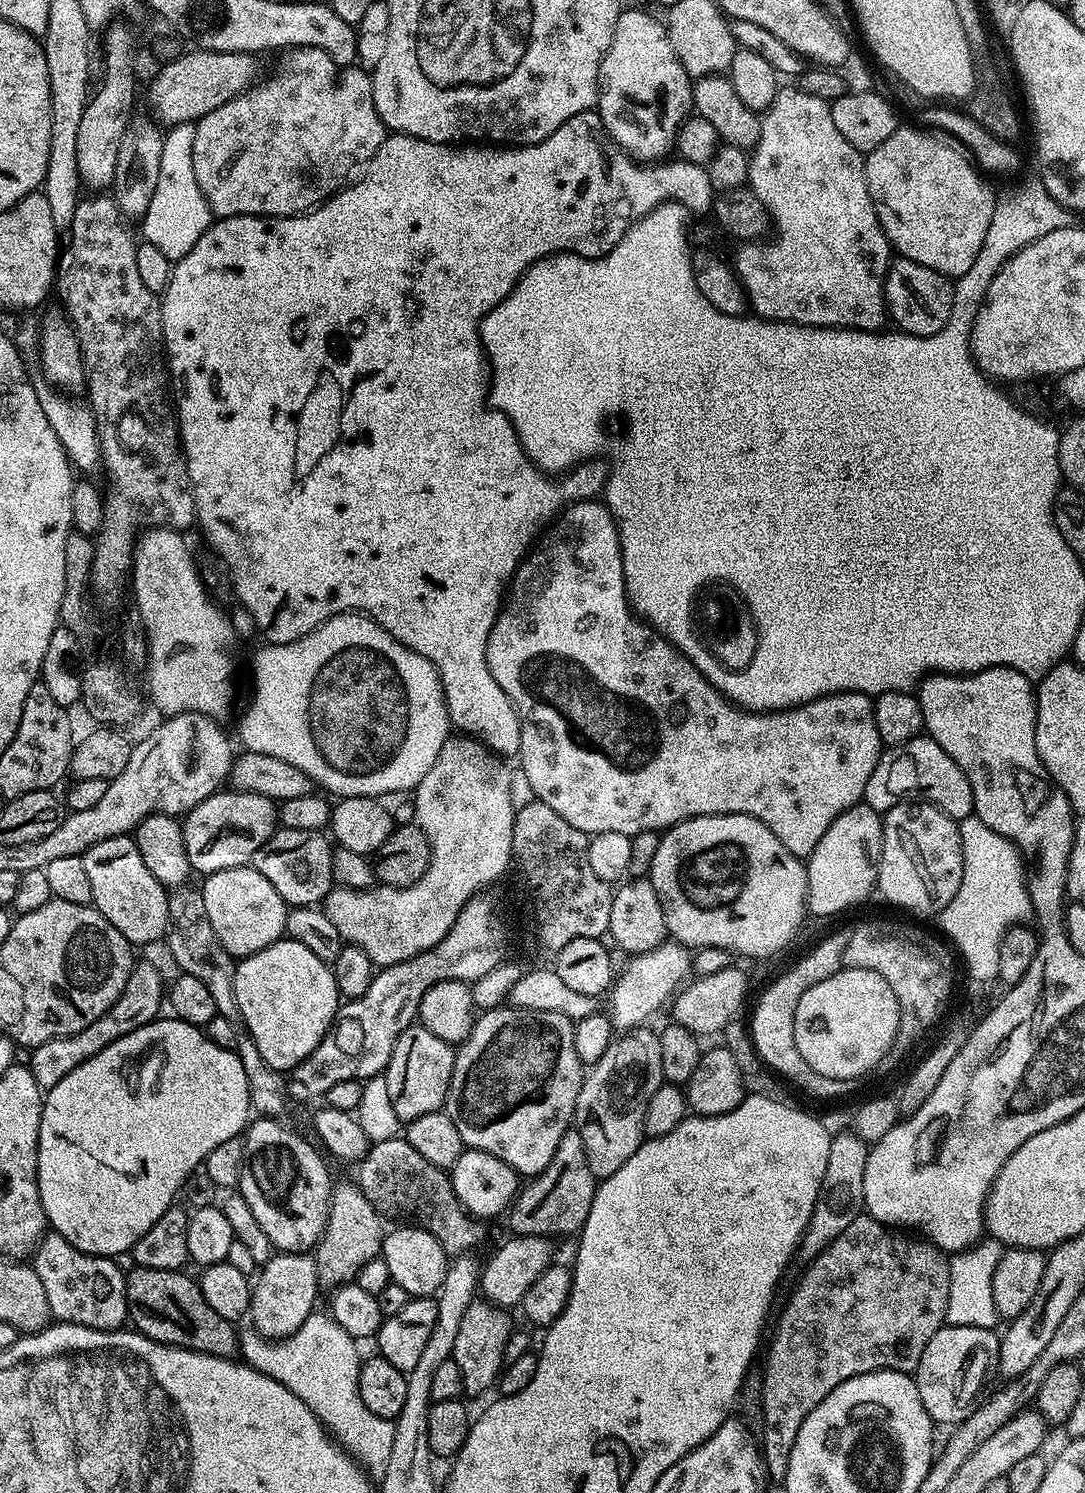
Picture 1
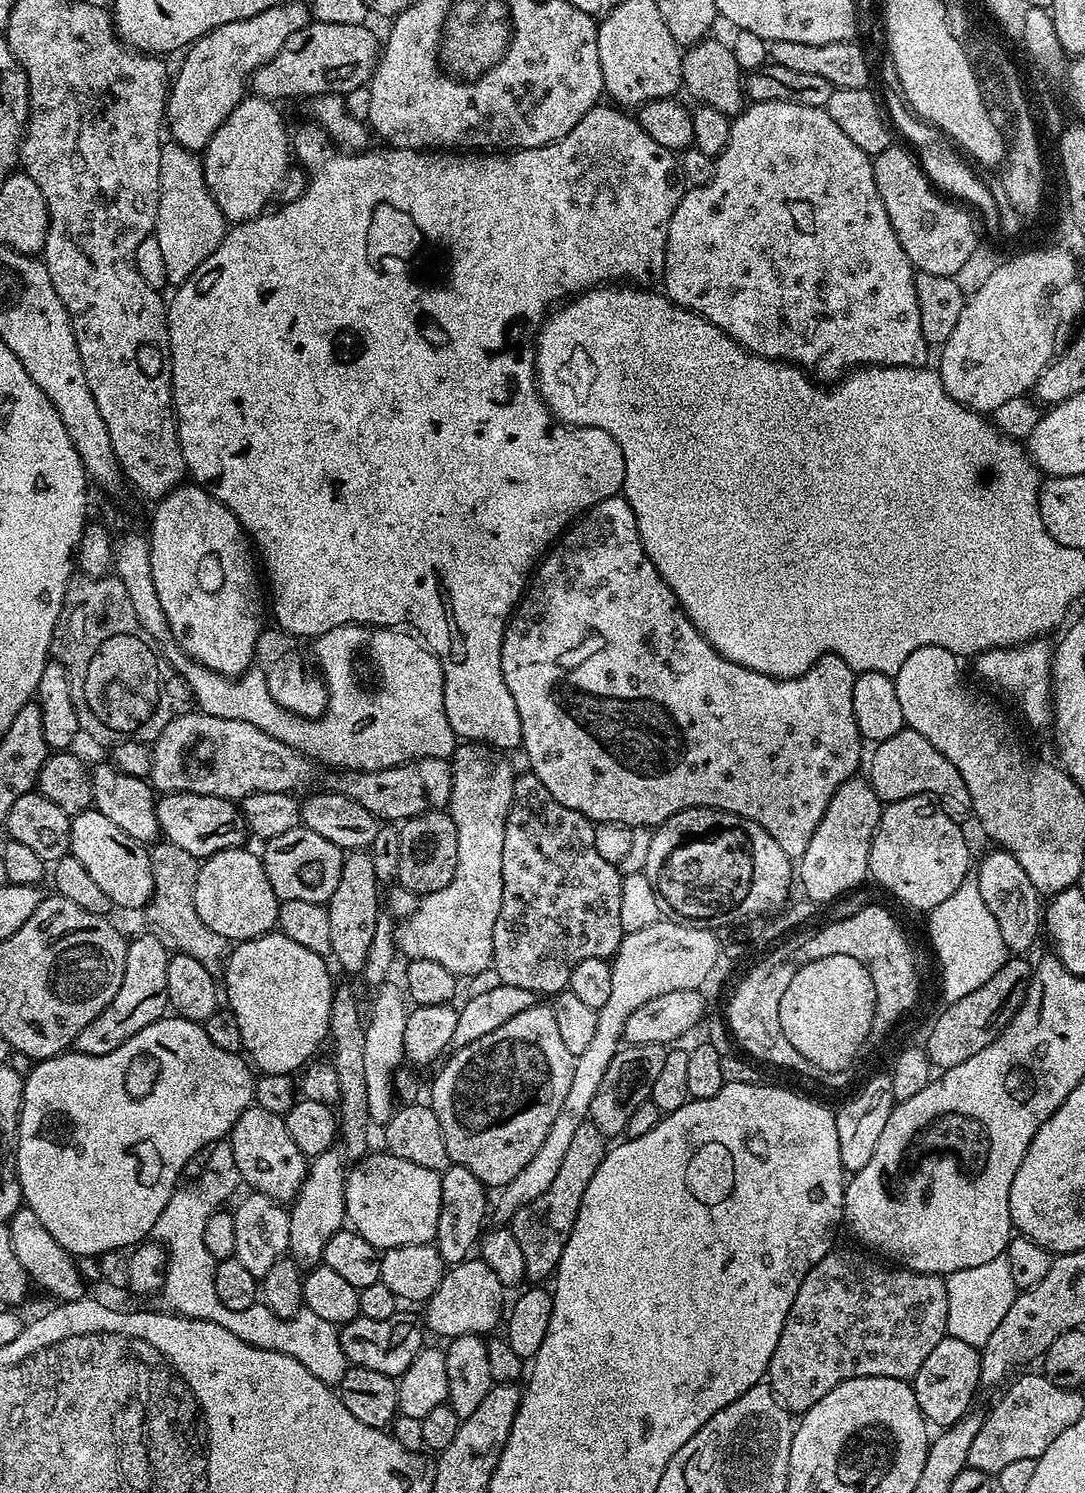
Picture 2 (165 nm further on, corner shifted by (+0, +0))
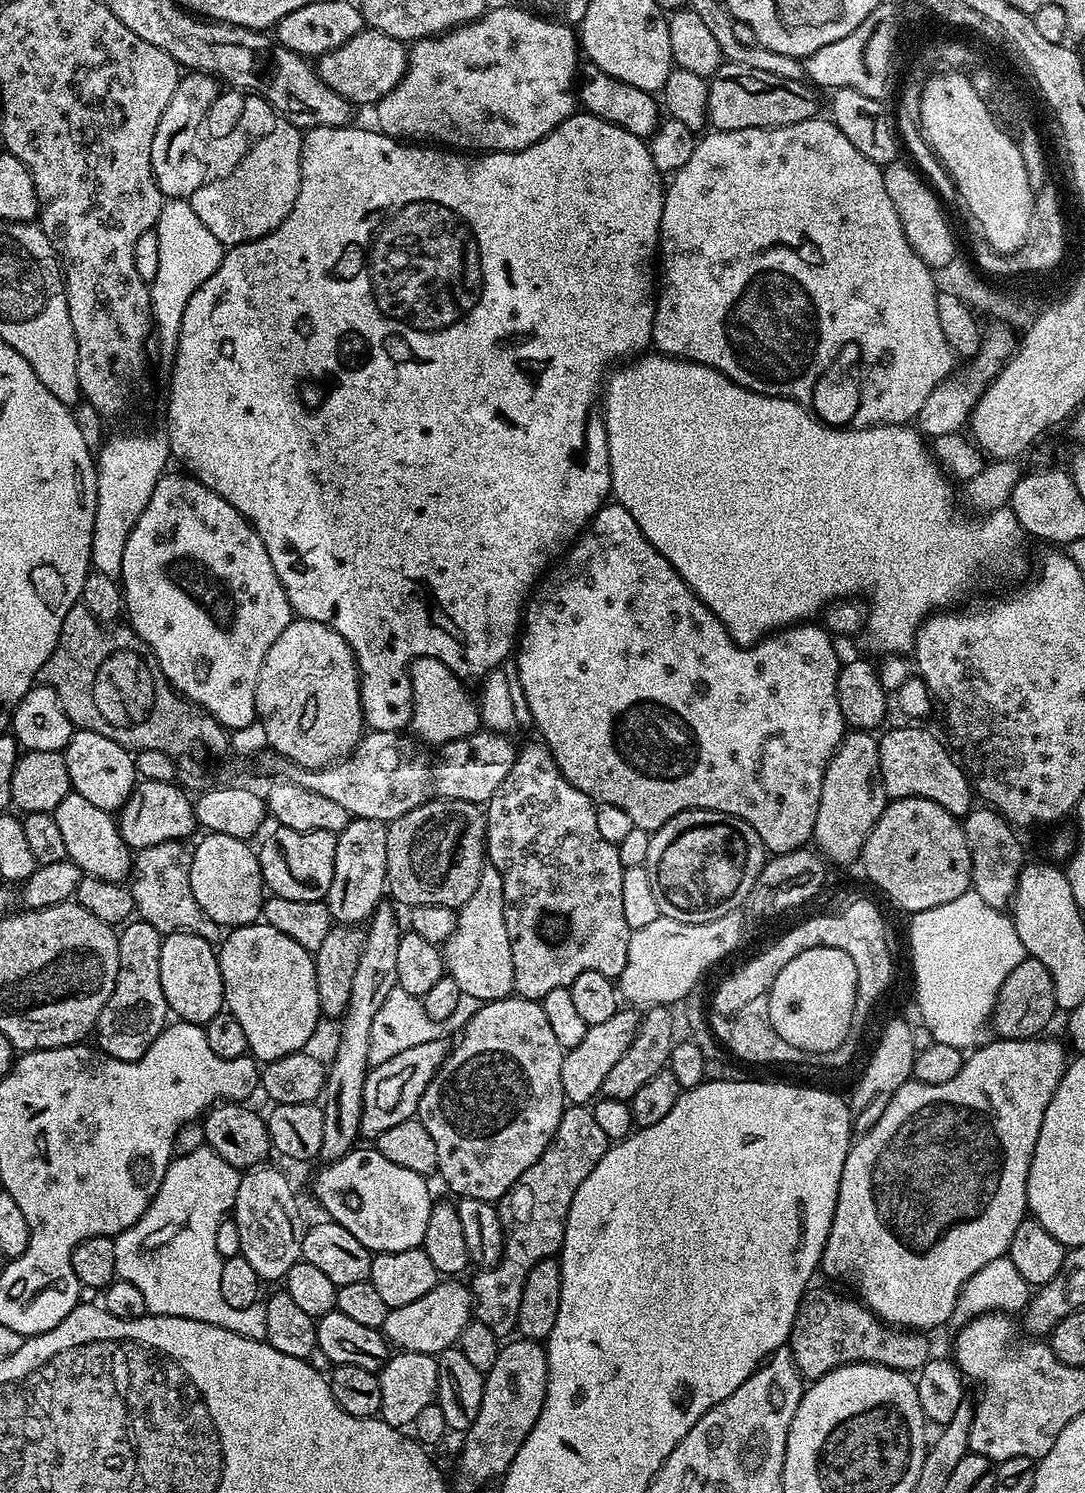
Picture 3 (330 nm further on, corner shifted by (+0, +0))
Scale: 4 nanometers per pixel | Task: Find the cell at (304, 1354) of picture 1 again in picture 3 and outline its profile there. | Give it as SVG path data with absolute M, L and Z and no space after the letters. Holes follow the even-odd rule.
M211 1150L175 1157L168 1165L162 1178L162 1186L151 1206L144 1211L142 1218L138 1218L133 1228L127 1228L114 1237L112 1249L117 1277L133 1283L142 1292L145 1306L151 1315L194 1318L198 1322L222 1326L251 1340L264 1340L266 1310L263 1303L257 1302L245 1308L231 1308L222 1302L220 1283L224 1260L218 1254L218 1246L214 1246L215 1231L235 1206L235 1195L241 1175L241 1169L230 1166L226 1158Z

